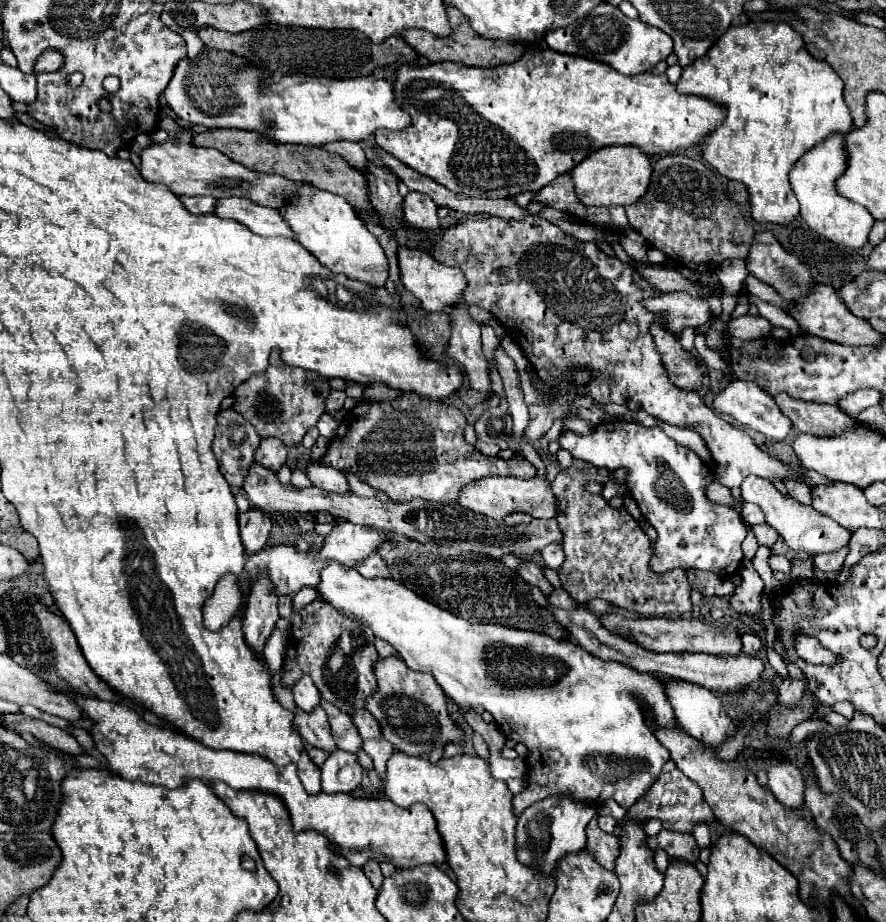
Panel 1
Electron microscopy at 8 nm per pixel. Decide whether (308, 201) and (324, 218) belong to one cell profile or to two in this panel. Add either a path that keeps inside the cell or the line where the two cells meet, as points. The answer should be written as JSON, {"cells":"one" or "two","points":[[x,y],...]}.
{"cells":"one","points":[[316,218]]}

